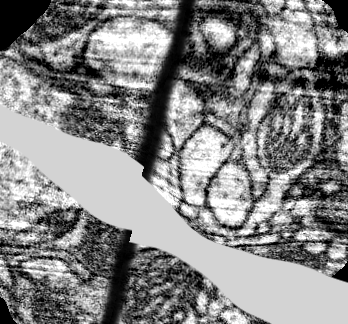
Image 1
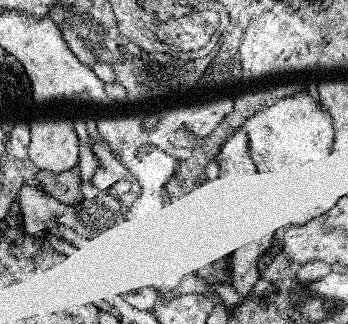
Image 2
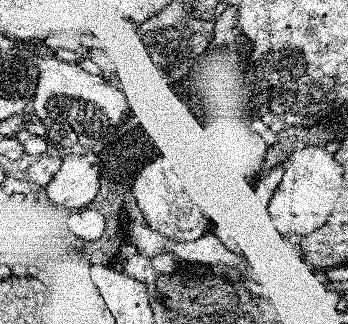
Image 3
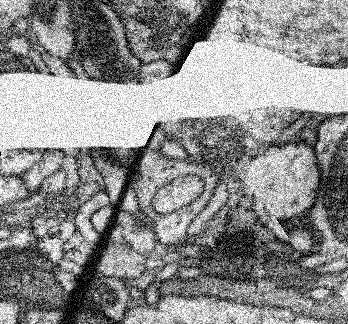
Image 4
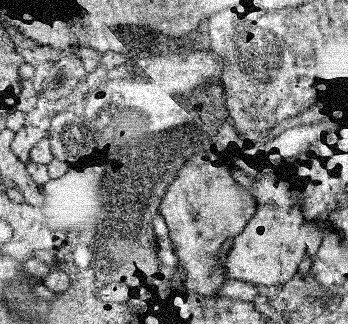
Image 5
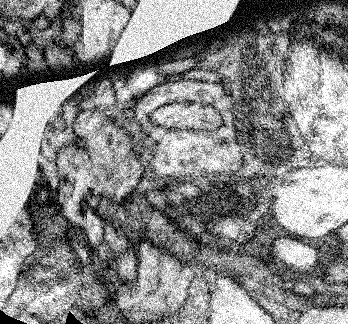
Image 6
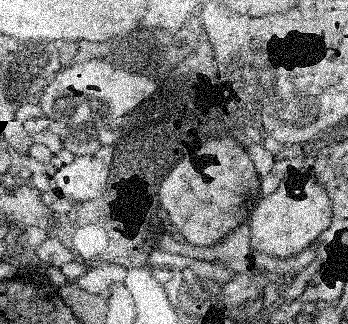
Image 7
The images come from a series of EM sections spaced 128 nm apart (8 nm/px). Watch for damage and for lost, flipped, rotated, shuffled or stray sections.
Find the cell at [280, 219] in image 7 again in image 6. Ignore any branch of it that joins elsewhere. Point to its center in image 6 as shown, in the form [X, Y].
[314, 202]

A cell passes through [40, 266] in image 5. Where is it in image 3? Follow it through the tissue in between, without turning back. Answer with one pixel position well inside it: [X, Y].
[128, 301]

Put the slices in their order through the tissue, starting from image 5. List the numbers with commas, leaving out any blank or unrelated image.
5, 7, 3, 2, 1, 4, 6

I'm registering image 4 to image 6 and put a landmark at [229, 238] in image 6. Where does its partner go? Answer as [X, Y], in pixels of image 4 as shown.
[245, 271]

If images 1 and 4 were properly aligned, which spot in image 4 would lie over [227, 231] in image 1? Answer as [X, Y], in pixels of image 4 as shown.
[93, 206]

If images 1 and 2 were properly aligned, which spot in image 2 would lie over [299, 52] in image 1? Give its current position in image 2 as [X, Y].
[162, 308]

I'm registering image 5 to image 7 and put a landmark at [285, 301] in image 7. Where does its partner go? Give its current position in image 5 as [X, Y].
[275, 313]

